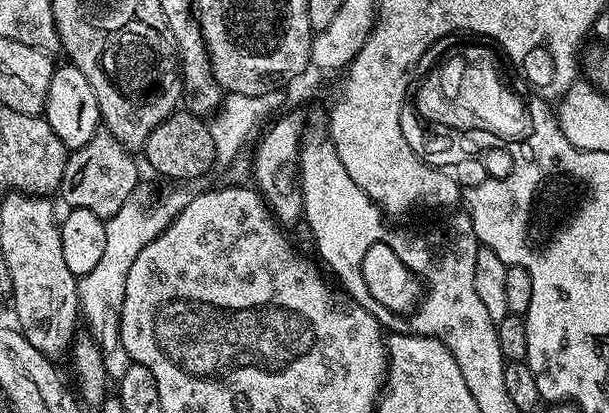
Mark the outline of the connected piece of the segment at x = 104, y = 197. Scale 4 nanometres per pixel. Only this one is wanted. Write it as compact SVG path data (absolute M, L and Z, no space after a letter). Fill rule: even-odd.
M105 128L96 130L89 144L70 151L61 187L67 206L72 210L88 209L102 220L121 212L121 204L125 204L125 200L129 200L139 186L139 166L131 154L134 153Z

